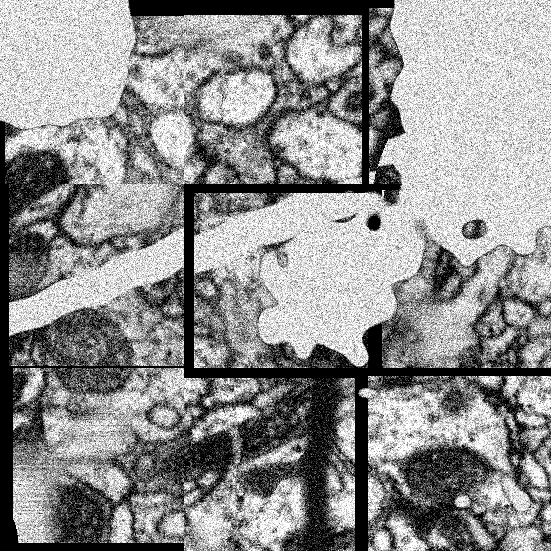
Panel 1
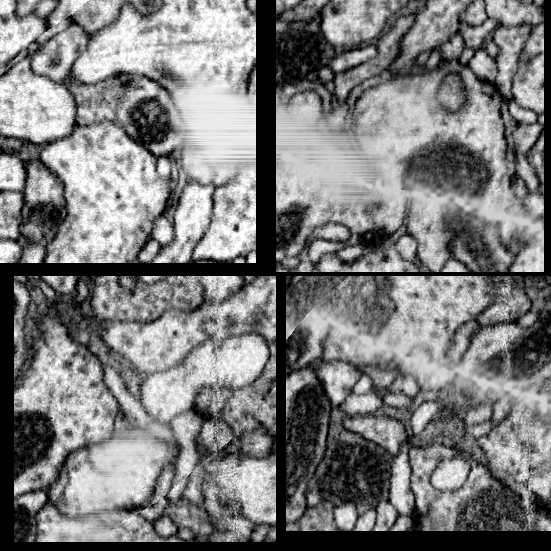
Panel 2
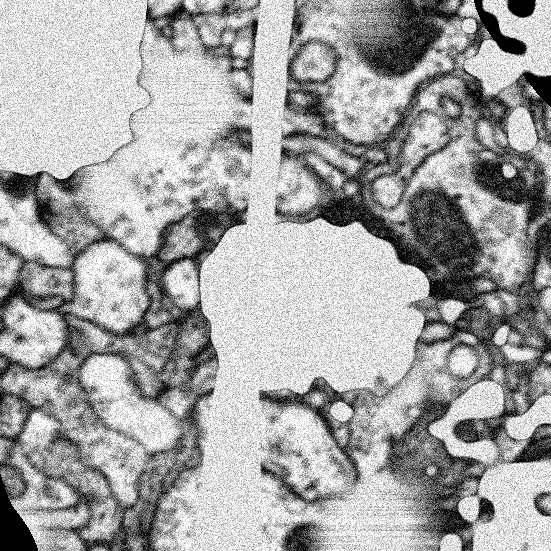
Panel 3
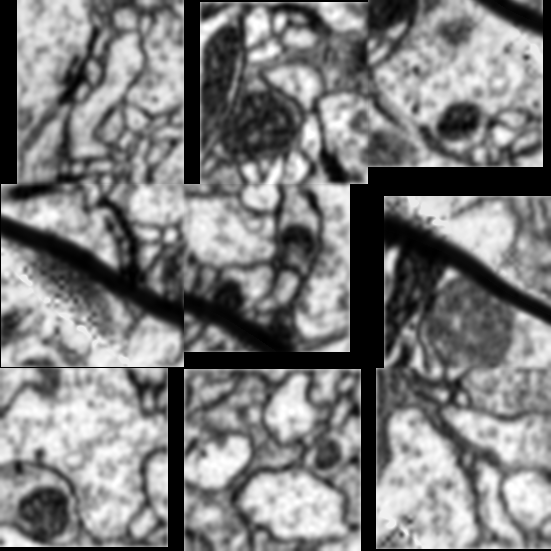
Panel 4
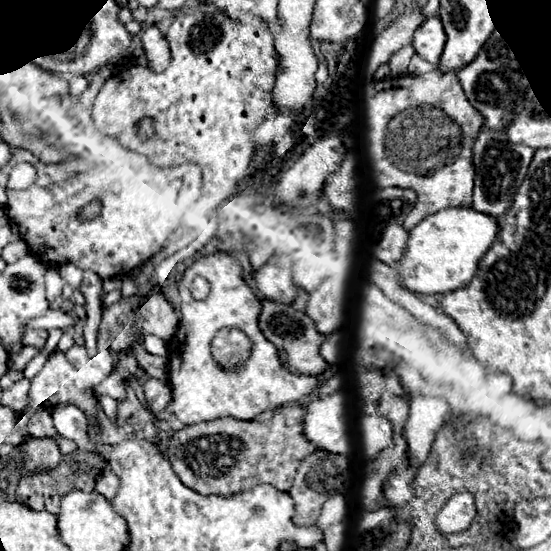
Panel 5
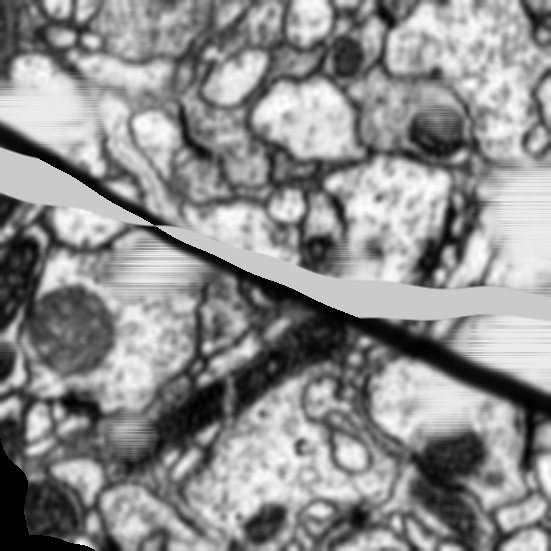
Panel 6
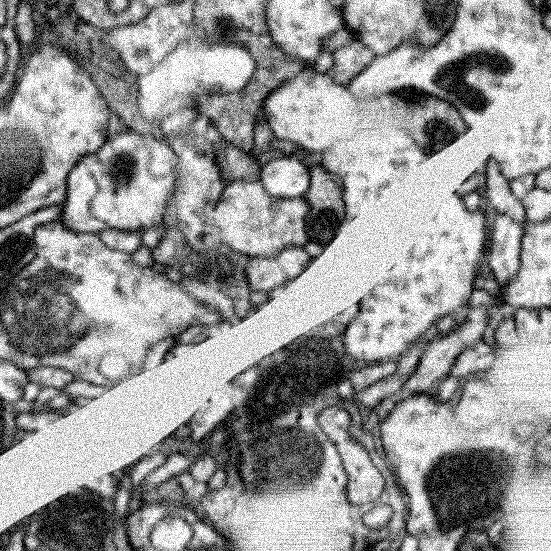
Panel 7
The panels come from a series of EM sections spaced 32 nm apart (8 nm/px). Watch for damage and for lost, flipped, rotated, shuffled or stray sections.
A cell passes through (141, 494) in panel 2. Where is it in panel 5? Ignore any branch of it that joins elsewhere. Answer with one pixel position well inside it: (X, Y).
(443, 248)

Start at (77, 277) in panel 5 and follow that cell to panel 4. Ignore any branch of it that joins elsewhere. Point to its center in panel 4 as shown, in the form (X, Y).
(107, 181)

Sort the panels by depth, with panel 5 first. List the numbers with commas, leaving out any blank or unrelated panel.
5, 6, 4, 1, 2, 3, 7

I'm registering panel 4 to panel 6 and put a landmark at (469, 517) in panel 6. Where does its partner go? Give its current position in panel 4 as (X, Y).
(98, 299)

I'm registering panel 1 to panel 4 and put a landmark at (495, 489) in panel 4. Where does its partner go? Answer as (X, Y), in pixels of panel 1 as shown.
(140, 131)

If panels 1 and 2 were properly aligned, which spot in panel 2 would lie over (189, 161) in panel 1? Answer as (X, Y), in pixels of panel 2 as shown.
(184, 419)

